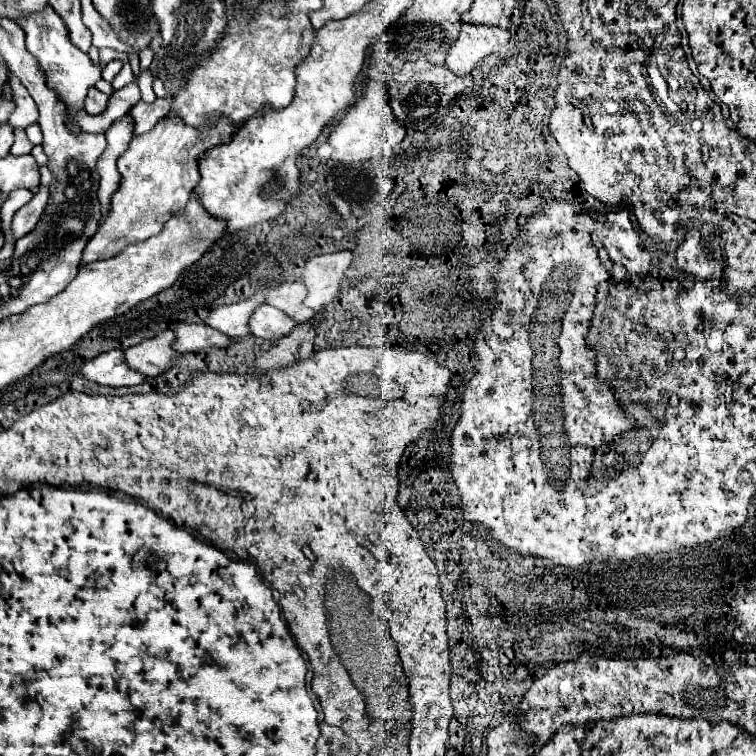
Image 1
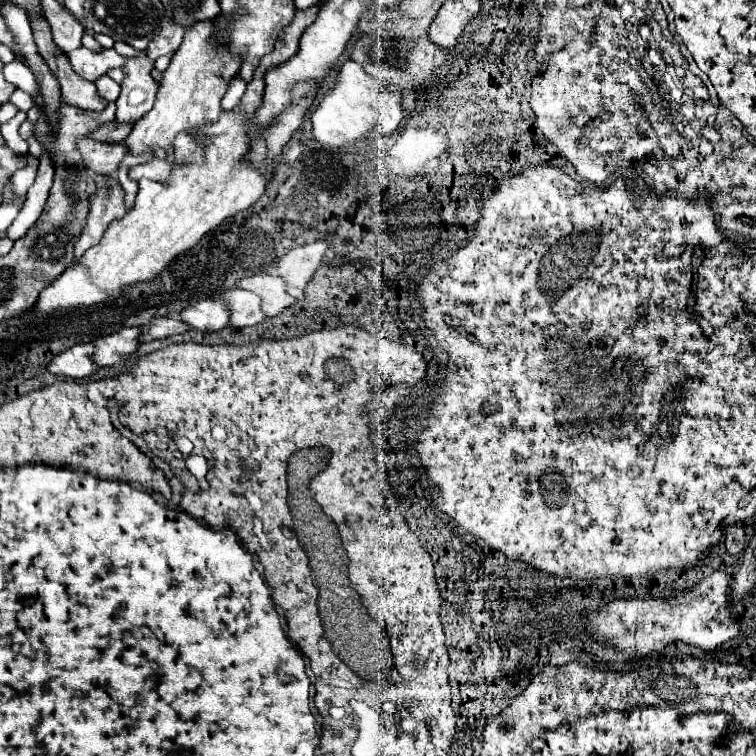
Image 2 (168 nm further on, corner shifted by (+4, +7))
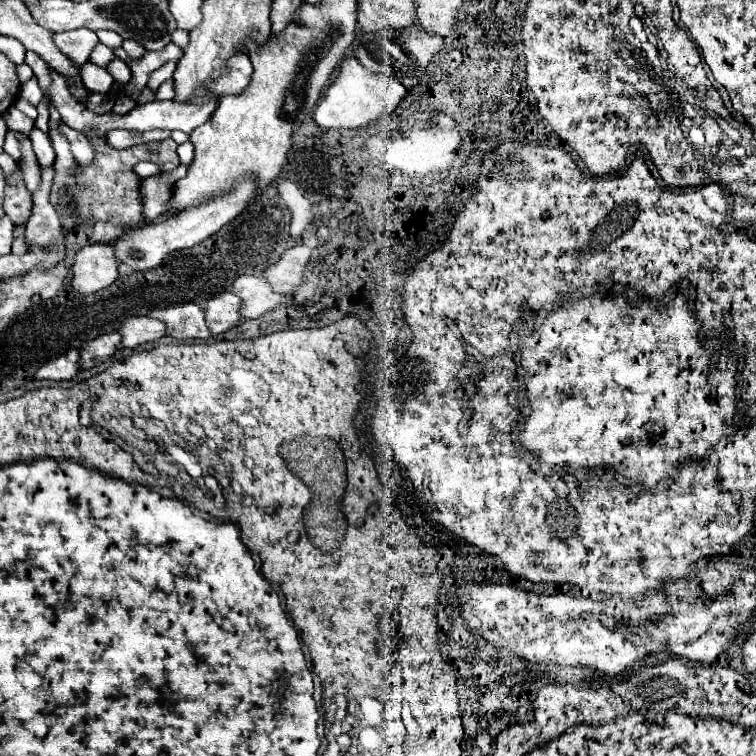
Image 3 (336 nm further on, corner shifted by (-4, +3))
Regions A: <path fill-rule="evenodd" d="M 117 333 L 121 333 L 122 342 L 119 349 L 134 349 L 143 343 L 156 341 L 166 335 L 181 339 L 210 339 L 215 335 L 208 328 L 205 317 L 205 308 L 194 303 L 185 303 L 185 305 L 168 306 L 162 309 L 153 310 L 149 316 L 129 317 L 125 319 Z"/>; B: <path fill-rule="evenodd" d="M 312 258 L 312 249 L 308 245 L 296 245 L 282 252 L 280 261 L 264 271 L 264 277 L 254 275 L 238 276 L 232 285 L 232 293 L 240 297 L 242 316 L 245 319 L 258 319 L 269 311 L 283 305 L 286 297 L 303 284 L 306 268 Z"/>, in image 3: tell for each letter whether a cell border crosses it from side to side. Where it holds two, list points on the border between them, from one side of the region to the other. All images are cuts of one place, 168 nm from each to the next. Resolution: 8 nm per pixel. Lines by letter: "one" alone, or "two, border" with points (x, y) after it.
A: two, border (149, 316), (155, 317), (164, 324), (165, 333)
B: two, border (264, 276), (278, 293), (286, 296)

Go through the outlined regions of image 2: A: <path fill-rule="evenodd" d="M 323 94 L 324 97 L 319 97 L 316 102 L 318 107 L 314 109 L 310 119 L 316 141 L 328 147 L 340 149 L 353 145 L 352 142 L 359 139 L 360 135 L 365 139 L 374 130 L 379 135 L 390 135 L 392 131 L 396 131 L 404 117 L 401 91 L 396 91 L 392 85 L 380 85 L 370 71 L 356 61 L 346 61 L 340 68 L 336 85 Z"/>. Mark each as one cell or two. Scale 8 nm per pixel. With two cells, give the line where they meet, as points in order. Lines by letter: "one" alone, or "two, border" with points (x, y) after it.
A: one

